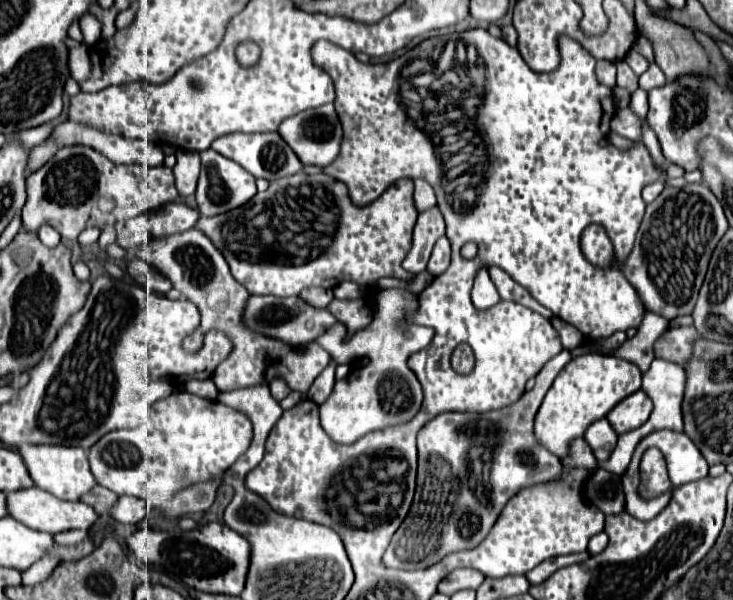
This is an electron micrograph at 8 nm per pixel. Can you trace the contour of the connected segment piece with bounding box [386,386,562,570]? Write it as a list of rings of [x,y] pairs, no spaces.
[[[534,386],[512,406],[472,414],[442,412],[420,430],[420,474],[416,478],[416,496],[410,506],[410,518],[404,518],[386,550],[388,568],[418,570],[440,562],[446,554],[476,548],[494,526],[504,504],[522,488],[554,480],[562,474],[560,460],[546,452],[546,446],[534,436],[534,416],[550,386]]]

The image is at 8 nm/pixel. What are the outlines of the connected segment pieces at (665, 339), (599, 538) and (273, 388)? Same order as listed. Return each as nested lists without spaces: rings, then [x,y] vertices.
[[[694,326],[668,330],[656,342],[656,356],[684,366],[684,362],[690,360],[692,340],[696,340],[696,338],[698,338],[698,332],[696,332]]]
[[[600,532],[600,534],[596,534],[594,538],[590,538],[590,544],[588,544],[588,552],[594,556],[594,554],[602,552],[602,550],[606,548],[606,544],[608,544],[608,536],[606,536],[606,532]]]
[[[274,378],[274,382],[270,382],[270,392],[272,392],[272,396],[280,402],[280,400],[286,398],[292,390],[286,386],[286,382],[282,382],[282,378]]]

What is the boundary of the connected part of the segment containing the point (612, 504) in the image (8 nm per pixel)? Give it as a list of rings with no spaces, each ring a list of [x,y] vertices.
[[[600,468],[594,476],[588,478],[584,486],[584,498],[600,508],[604,514],[618,514],[624,510],[624,492],[620,476],[610,474]]]

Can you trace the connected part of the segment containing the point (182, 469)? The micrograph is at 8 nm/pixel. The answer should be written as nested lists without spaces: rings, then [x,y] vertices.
[[[180,390],[164,398],[162,404],[154,404],[150,424],[102,436],[90,448],[88,462],[100,486],[120,496],[138,496],[158,508],[186,486],[218,478],[246,452],[250,442],[252,422],[244,412]]]

